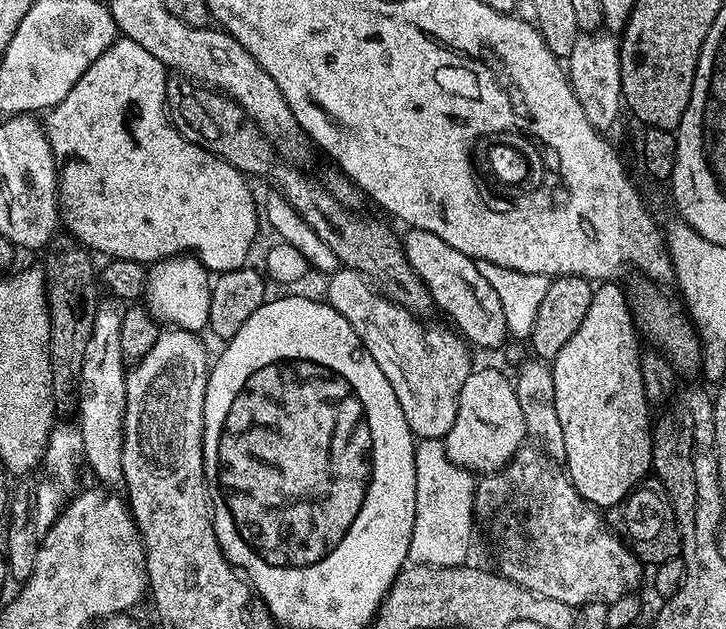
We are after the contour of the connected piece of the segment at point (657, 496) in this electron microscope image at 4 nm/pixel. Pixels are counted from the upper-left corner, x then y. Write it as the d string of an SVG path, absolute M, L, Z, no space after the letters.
M637 487L622 502L607 509L606 523L617 536L623 538L634 555L645 565L655 566L664 560L675 560L680 556L680 531L676 515L663 491Z

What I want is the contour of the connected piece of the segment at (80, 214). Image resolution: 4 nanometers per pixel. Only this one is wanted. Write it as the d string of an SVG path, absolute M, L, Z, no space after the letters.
M118 38L108 47L106 54L74 82L74 90L58 102L58 106L47 109L46 115L42 120L44 137L50 142L52 156L56 159L58 165L58 204L62 209L62 224L67 231L80 241L85 248L93 253L101 252L104 258L111 259L128 259L143 266L151 266L158 260L169 260L171 256L183 256L191 254L197 260L204 263L209 273L219 274L226 271L234 271L245 267L249 263L248 255L252 252L252 243L256 240L256 231L262 228L262 216L258 211L258 200L252 197L252 188L249 177L241 169L230 166L222 158L218 158L212 152L206 151L202 146L190 142L185 138L178 129L172 125L166 107L168 99L166 98L166 86L168 85L169 73L166 71L164 64L154 58L154 54L149 54L138 46L138 42Z

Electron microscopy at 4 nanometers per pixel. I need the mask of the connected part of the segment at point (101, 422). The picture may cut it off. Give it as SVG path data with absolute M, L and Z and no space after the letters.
M97 307L92 318L92 329L90 330L90 342L86 342L86 354L82 358L82 370L80 371L80 379L78 381L78 393L80 392L80 420L78 419L78 427L82 434L82 446L84 447L83 459L92 467L92 472L97 476L99 483L104 486L112 486L108 484L123 485L124 474L122 472L122 438L124 437L124 414L126 412L126 361L124 351L122 350L122 338L120 337L120 317L119 311L115 312L112 308Z

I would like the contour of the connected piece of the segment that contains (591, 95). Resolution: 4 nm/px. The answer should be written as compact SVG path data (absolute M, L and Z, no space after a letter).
M607 30L580 34L574 42L574 50L566 59L566 71L572 83L574 98L578 98L578 106L582 106L590 126L599 132L611 133L611 128L620 116L620 108L622 112L622 78L617 37Z

